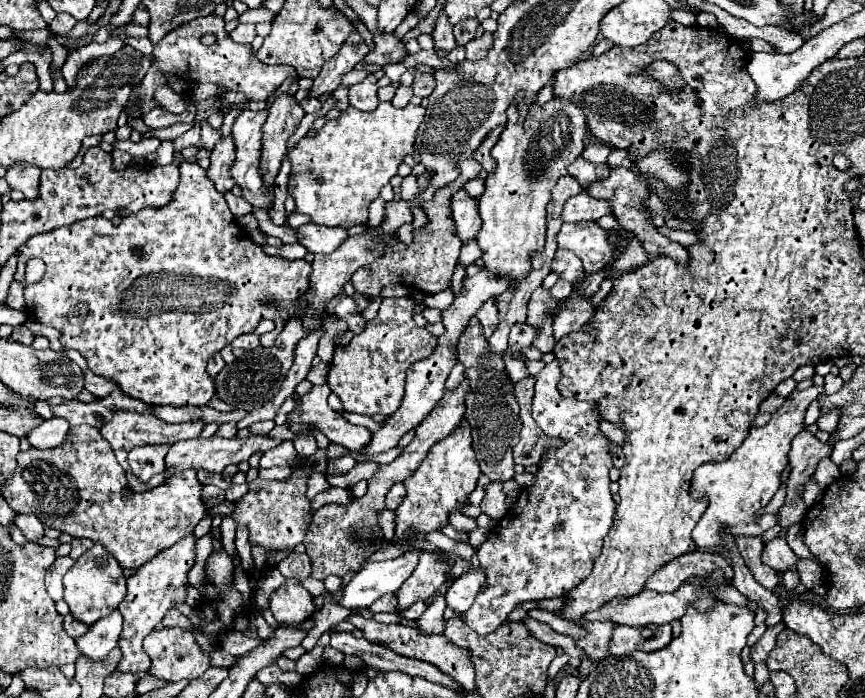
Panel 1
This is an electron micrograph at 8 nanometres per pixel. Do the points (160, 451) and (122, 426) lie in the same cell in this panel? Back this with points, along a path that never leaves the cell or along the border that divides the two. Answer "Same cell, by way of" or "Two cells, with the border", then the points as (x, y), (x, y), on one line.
Two cells, with the border (165, 473), (154, 475), (149, 481), (143, 482), (132, 474), (127, 456), (137, 446), (171, 444)

